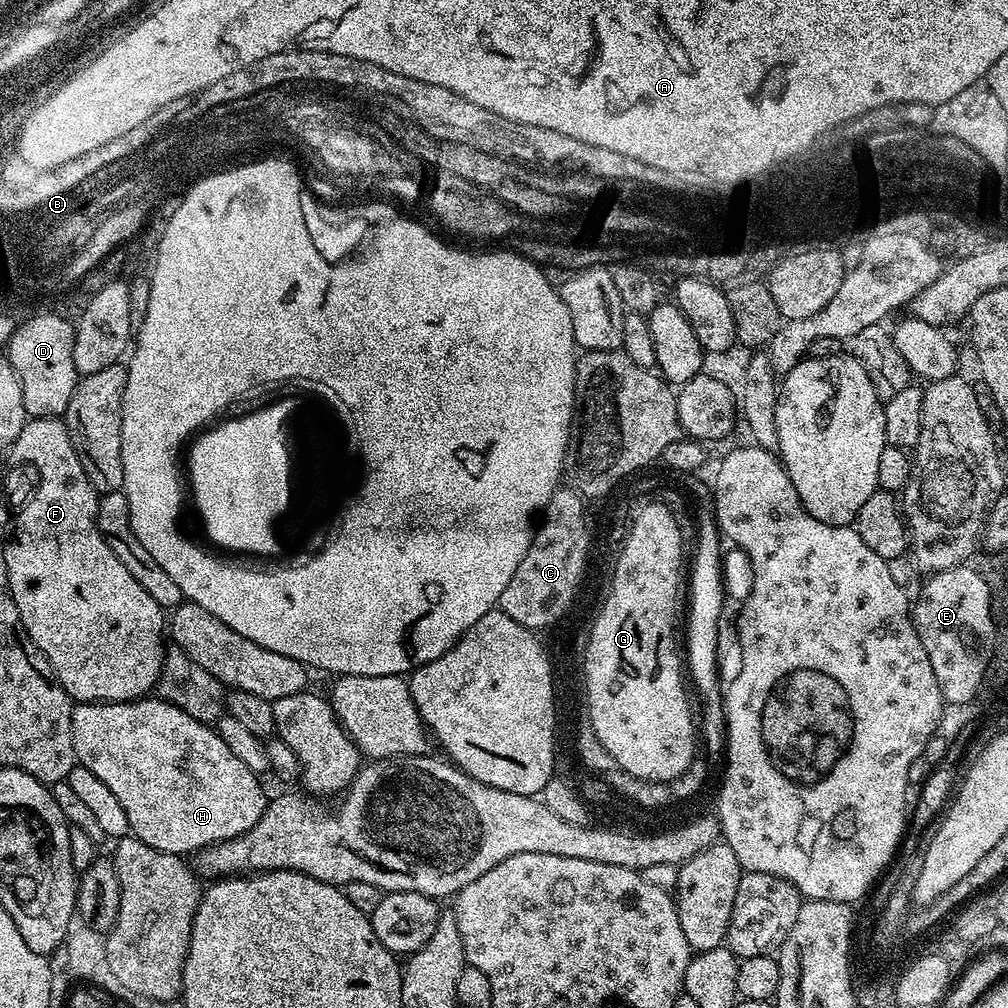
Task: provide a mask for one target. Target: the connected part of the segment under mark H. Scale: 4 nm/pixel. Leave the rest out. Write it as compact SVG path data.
M141 698L109 704L77 703L72 709L72 733L79 767L90 770L114 793L122 810L126 810L129 833L154 850L184 858L187 852L195 854L211 844L238 838L238 834L246 834L262 818L262 810L268 805L269 797L264 796L261 777L230 751L215 727L190 718L186 710L178 710L169 700Z

